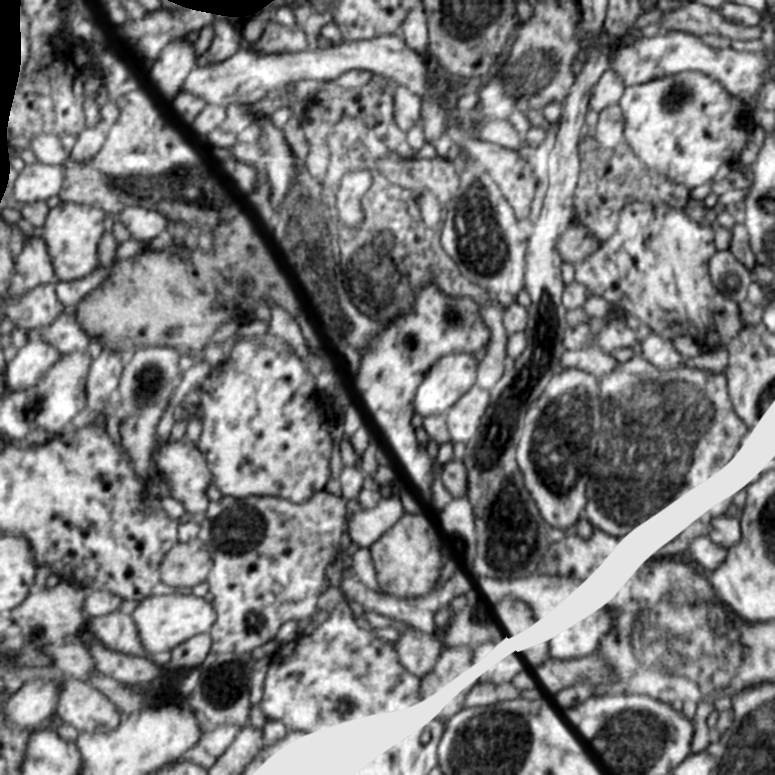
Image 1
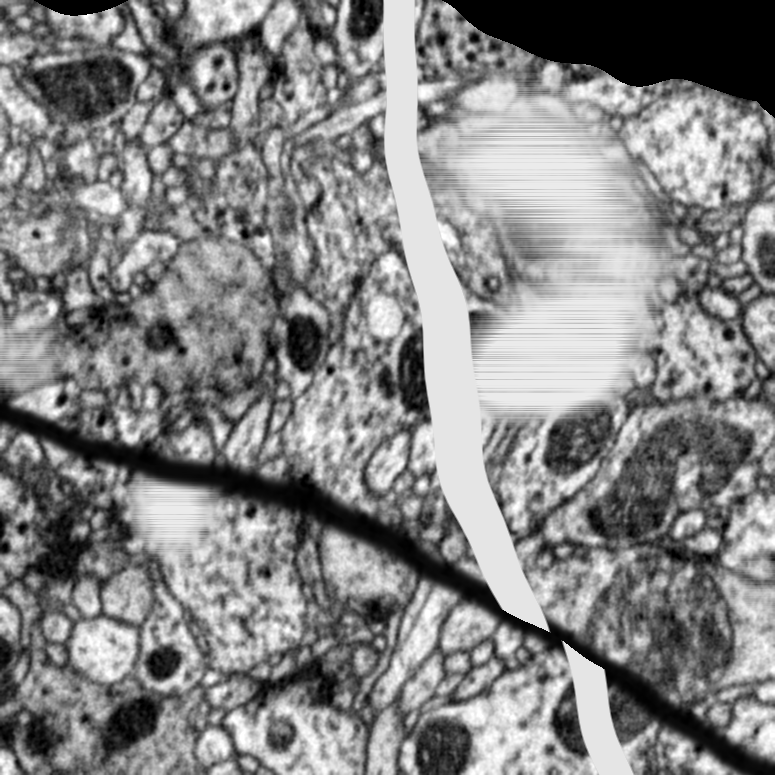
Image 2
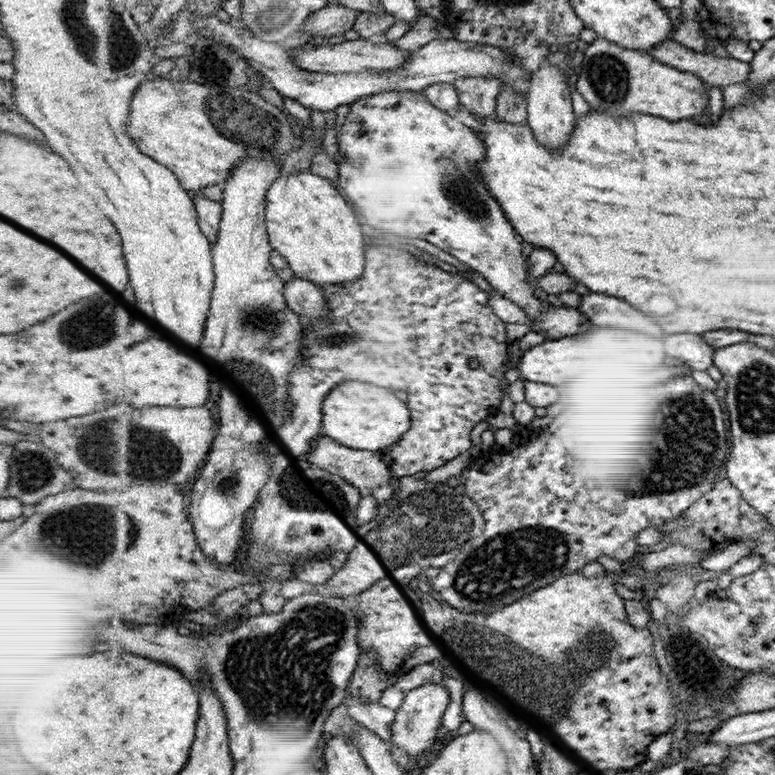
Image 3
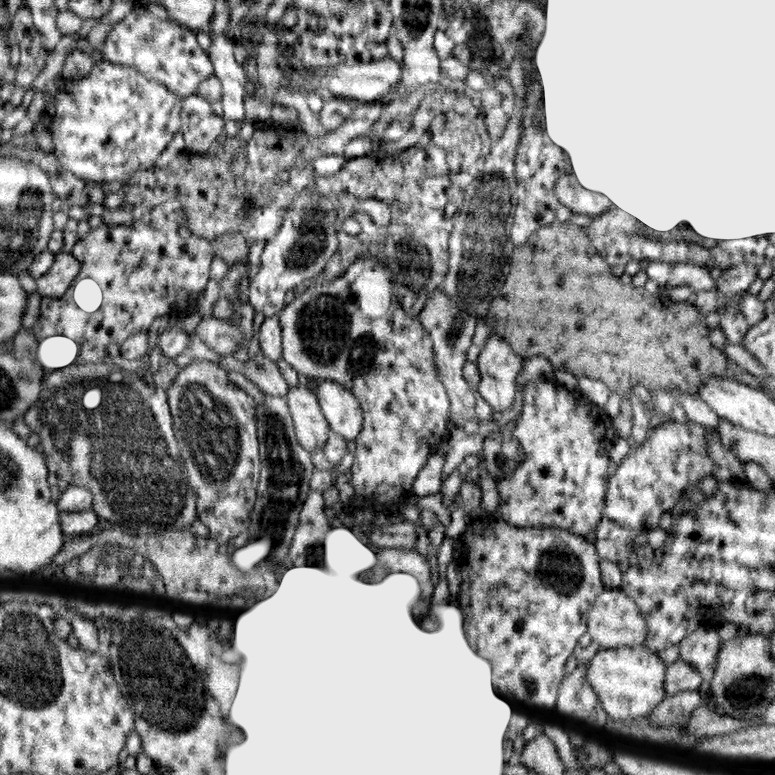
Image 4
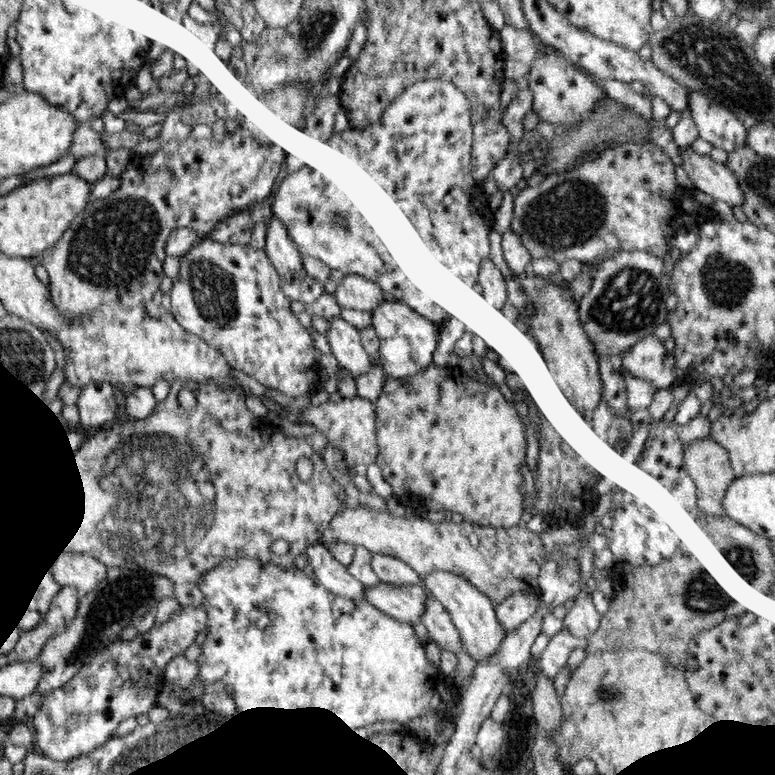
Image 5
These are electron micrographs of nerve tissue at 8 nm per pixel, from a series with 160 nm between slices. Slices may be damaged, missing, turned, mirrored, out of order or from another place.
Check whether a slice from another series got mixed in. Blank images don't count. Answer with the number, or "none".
3

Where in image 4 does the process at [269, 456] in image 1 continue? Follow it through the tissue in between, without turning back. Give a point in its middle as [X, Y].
[566, 443]

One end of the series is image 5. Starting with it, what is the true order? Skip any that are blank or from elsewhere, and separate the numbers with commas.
5, 2, 4, 1

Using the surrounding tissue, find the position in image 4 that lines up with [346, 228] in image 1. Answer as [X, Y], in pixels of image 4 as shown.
[443, 233]

